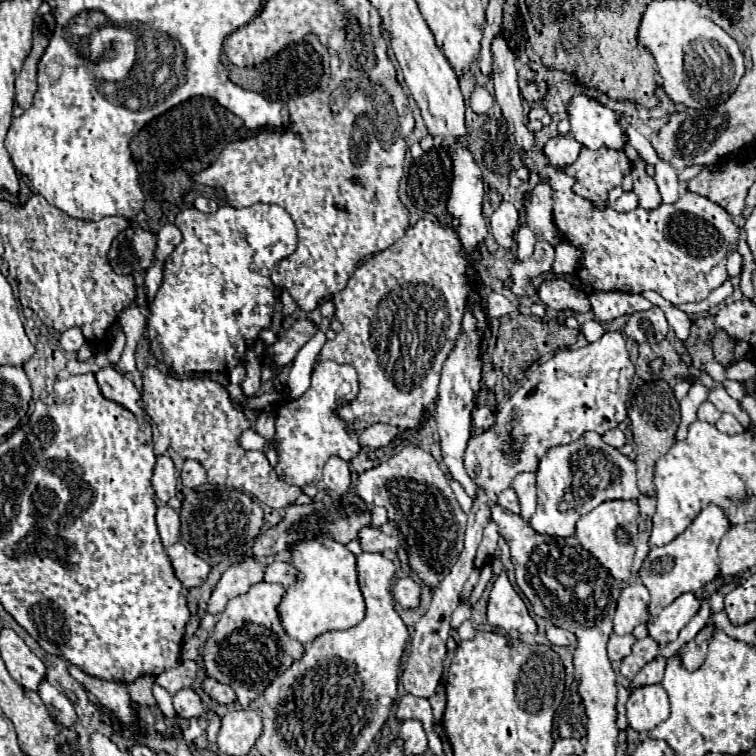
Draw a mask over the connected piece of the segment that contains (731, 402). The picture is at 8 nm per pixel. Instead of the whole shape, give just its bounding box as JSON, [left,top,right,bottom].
[708,387,750,429]

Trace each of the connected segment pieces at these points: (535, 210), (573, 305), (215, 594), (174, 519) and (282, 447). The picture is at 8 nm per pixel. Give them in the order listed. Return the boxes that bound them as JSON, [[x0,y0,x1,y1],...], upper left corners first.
[[526,183,560,245],[538,279,590,313],[208,559,264,615],[156,505,180,547],[274,359,362,487]]

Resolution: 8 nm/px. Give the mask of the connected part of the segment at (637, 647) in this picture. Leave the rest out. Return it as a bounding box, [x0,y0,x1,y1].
[620,637,658,679]

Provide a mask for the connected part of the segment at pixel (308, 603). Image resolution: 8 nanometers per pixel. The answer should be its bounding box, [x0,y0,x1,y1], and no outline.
[280,535,364,645]

